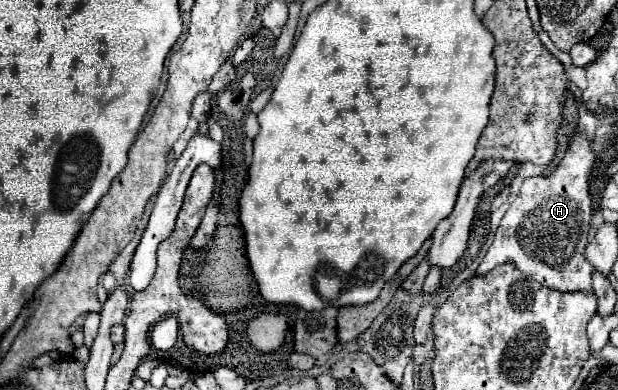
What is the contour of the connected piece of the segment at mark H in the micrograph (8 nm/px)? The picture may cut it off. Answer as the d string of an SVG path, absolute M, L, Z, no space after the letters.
M575 135L565 157L547 177L531 177L523 183L517 199L501 219L495 241L489 247L477 275L489 273L493 267L511 263L527 277L557 291L591 293L593 265L585 259L591 223L589 175L595 165L595 153L585 135Z

